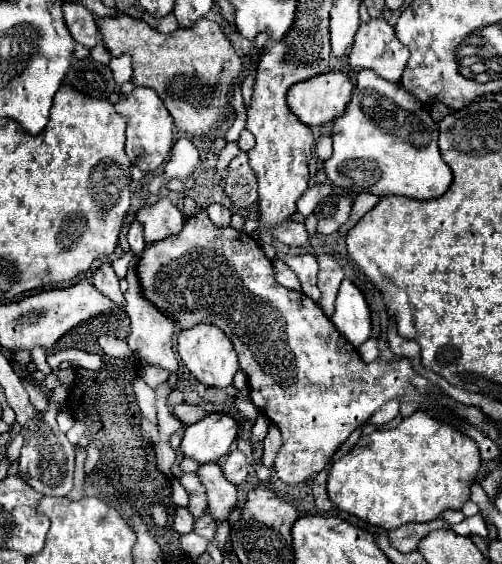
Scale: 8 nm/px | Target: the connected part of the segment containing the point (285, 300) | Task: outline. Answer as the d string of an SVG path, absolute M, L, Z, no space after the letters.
M206 210L186 218L182 232L174 238L146 246L138 260L138 276L146 298L182 328L192 328L200 322L214 324L232 340L240 368L248 374L252 402L282 432L282 446L274 460L274 472L284 484L304 482L312 474L324 470L340 444L344 444L384 402L424 402L424 394L436 398L442 392L426 378L418 376L408 360L388 362L376 358L366 364L356 348L338 334L336 326L314 300L276 282L272 262L252 236L242 230L214 226Z

